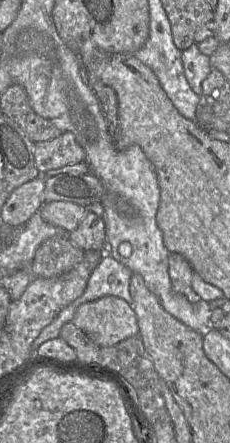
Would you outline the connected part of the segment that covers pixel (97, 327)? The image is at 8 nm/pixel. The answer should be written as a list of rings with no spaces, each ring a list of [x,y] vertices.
[[[110,295],[80,305],[72,323],[102,347],[116,345],[139,334],[137,316],[132,306]]]

